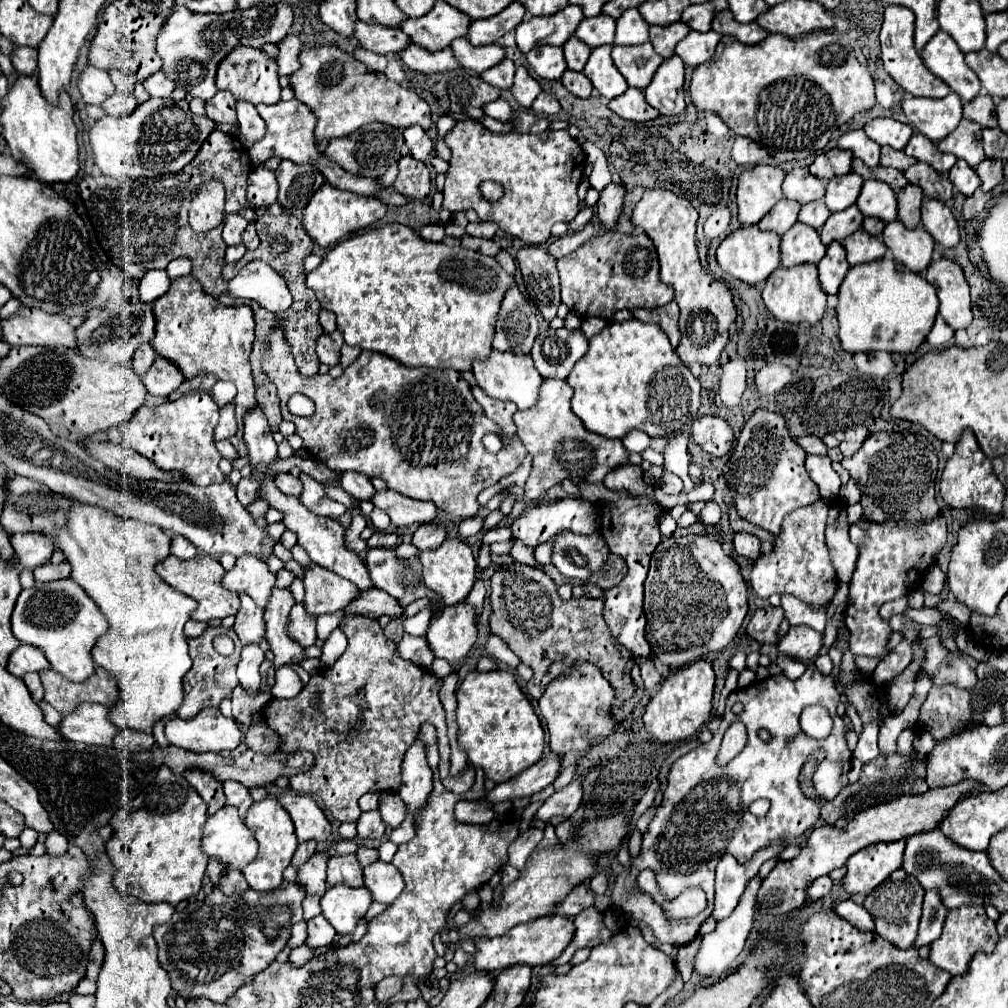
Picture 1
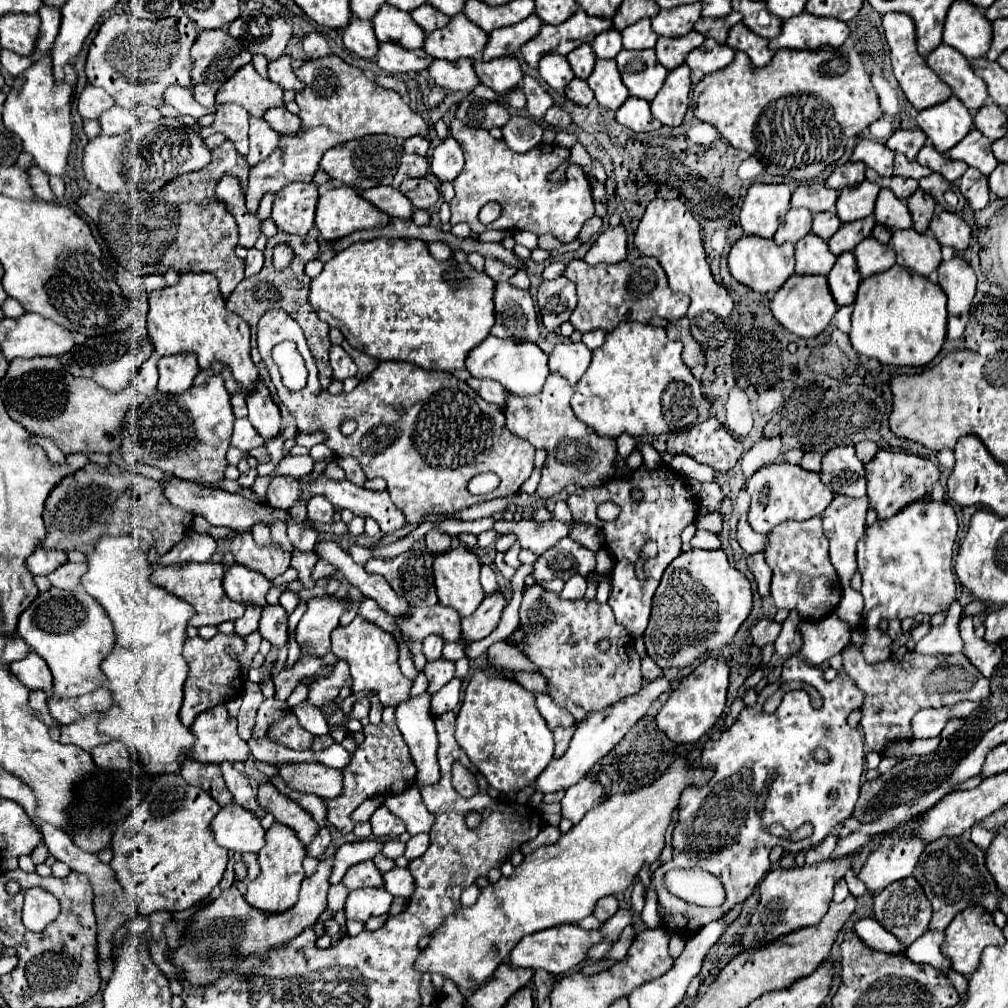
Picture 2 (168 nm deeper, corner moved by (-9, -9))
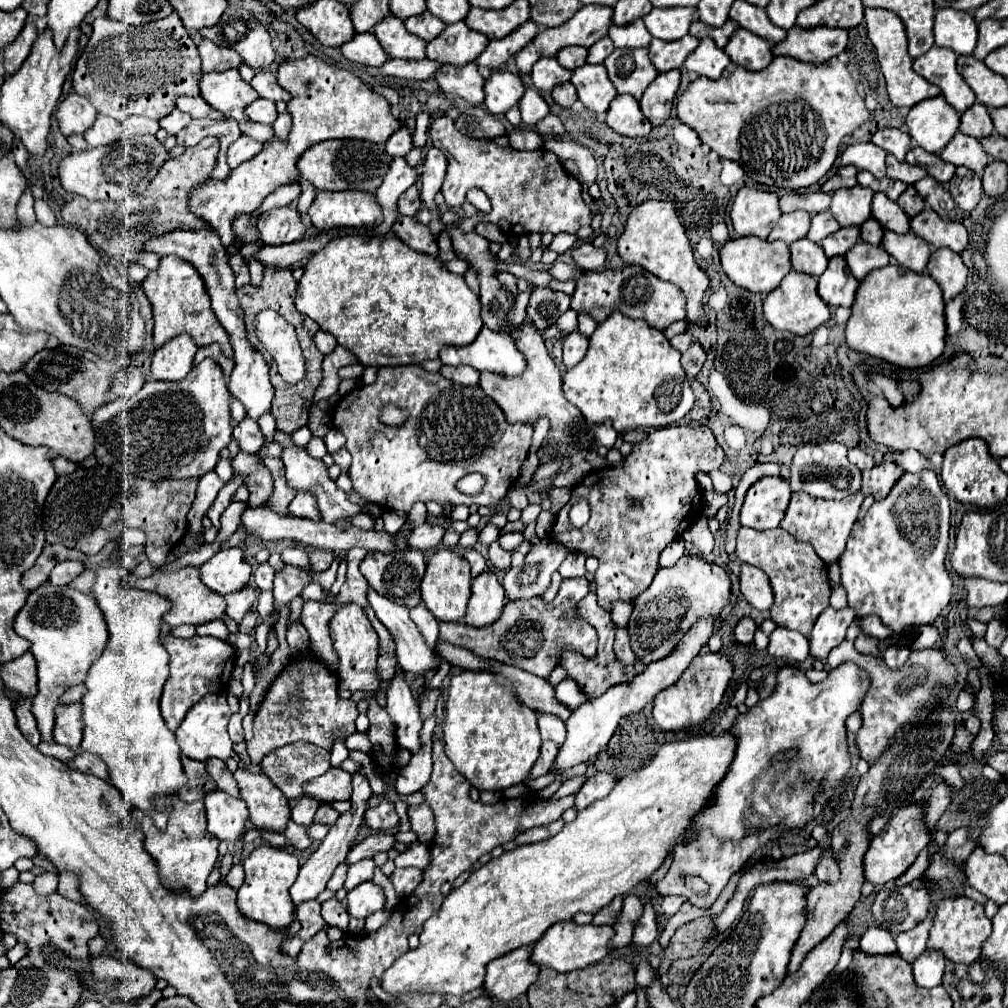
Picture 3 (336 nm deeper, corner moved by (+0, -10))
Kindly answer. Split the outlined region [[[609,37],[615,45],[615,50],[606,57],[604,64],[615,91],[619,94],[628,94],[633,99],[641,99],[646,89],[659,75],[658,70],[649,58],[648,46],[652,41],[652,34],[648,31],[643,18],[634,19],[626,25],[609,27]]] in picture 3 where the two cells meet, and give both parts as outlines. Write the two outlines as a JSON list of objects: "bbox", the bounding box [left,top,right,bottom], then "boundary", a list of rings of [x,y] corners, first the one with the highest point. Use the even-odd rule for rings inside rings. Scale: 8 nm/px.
[{"bbox":[609,18,652,48],"boundary":[[[643,18],[634,19],[626,25],[609,27],[609,37],[615,48],[648,48],[652,41],[652,34],[648,31]]]},{"bbox":[603,48,659,100],"boundary":[[[615,48],[603,65],[615,91],[637,100],[659,75],[650,61],[648,48]]]}]

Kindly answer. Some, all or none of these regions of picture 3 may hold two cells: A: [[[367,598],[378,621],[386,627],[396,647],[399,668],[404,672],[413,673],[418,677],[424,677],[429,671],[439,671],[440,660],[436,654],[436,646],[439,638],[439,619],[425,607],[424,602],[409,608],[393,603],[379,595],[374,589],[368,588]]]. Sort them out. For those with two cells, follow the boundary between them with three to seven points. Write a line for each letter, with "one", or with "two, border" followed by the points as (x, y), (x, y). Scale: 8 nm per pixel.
A: two, border (410, 608), (409, 618), (425, 642), (435, 650)

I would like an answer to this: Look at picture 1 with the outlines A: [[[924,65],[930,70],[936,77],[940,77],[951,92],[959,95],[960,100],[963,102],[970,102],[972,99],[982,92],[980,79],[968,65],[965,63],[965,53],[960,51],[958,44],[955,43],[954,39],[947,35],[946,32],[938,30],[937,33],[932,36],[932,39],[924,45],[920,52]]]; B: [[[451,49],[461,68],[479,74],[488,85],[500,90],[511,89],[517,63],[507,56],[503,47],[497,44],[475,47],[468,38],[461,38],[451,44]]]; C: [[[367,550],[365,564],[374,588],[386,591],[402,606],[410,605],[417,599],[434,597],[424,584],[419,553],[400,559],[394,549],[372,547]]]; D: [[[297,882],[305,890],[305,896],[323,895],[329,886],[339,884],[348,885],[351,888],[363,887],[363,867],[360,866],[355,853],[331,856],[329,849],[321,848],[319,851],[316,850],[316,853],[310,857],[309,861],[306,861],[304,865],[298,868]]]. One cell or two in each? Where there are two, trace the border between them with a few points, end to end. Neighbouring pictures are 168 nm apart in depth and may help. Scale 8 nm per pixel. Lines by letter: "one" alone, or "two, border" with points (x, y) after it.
A: one
B: two, border (507, 57), (493, 65), (479, 74)
C: one
D: two, border (331, 856), (326, 864), (326, 884), (328, 886)

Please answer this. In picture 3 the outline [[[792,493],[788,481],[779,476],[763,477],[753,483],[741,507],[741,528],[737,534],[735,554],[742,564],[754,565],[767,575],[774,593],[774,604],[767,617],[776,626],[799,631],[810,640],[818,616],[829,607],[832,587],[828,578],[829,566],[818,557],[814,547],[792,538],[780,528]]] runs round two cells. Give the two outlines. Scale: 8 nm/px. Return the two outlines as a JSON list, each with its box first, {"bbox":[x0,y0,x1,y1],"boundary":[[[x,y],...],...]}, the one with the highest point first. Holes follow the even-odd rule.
[{"bbox":[740,476,793,531],"boundary":[[[779,476],[763,477],[748,489],[740,512],[741,526],[767,531],[780,526],[793,491]]]},{"bbox":[735,526,832,640],"boundary":[[[741,526],[737,534],[735,554],[742,564],[754,565],[767,575],[774,593],[774,604],[767,617],[774,621],[776,626],[799,631],[810,640],[818,616],[829,607],[832,592],[828,578],[829,566],[818,557],[814,547],[810,543],[792,538],[780,526],[767,531]]]}]

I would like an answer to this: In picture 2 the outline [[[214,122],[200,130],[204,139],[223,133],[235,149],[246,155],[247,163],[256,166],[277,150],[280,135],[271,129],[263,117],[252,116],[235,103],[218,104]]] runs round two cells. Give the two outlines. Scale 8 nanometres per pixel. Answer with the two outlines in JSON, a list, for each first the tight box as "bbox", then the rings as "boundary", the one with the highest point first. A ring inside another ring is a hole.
[{"bbox":[200,103,250,154],"boundary":[[[235,103],[218,104],[216,106],[214,122],[200,130],[200,137],[204,139],[216,133],[223,133],[235,149],[241,154],[248,153],[248,131],[250,128],[250,114],[242,106]]]},{"bbox":[246,115,280,166],"boundary":[[[250,115],[248,131],[248,153],[246,155],[247,163],[256,166],[263,162],[277,150],[279,146],[280,135],[271,129],[263,117]]]}]

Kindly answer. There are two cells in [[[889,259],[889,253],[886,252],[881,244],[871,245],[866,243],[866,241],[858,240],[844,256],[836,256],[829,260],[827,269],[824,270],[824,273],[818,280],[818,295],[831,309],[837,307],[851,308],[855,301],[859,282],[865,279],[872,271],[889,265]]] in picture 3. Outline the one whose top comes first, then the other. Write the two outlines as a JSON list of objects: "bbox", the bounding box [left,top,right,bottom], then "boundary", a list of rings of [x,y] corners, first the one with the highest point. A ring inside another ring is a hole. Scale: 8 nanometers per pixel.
[{"bbox":[843,240,890,282],"boundary":[[[858,240],[843,256],[851,275],[861,282],[872,271],[889,265],[890,255],[884,247]]]},{"bbox":[817,256,859,309],"boundary":[[[836,256],[829,260],[827,269],[820,276],[817,284],[818,295],[831,309],[851,308],[858,286],[859,281],[851,275],[843,256]]]}]

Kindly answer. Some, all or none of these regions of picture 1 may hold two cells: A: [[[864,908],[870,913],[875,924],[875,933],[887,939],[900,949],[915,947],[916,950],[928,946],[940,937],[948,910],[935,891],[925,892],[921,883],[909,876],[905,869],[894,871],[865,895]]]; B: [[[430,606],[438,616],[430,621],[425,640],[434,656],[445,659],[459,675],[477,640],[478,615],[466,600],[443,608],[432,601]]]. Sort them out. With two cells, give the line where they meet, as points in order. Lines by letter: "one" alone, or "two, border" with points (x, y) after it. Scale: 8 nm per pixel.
A: two, border (925, 892), (919, 919), (913, 945)
B: one

